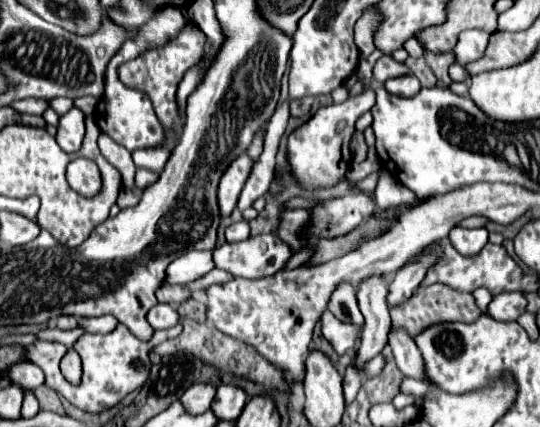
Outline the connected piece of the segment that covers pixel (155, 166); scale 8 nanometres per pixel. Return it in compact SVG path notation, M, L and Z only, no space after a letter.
M166 132L166 138L168 138L168 140L166 140L166 144L164 144L162 148L148 148L148 150L138 150L138 152L134 152L134 154L132 154L134 164L136 164L138 168L146 168L146 170L150 170L150 172L160 174L162 168L164 168L164 164L166 164L166 160L168 160L168 154L170 154L172 148L174 148L176 134L174 134L174 132Z

